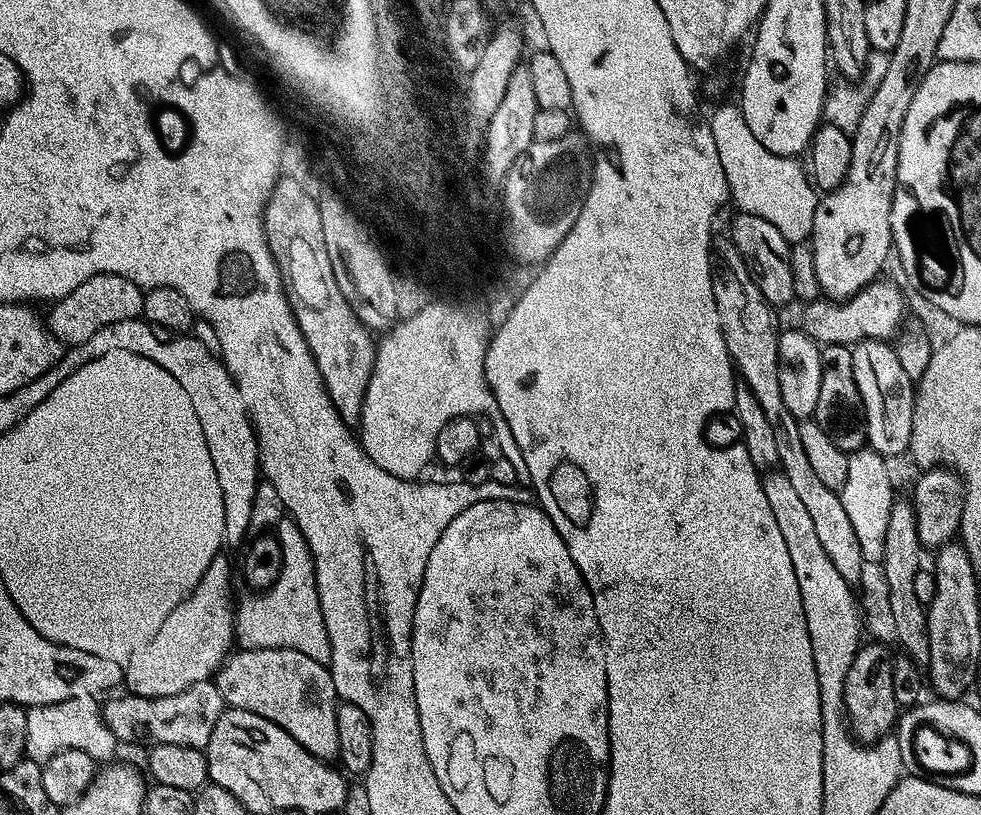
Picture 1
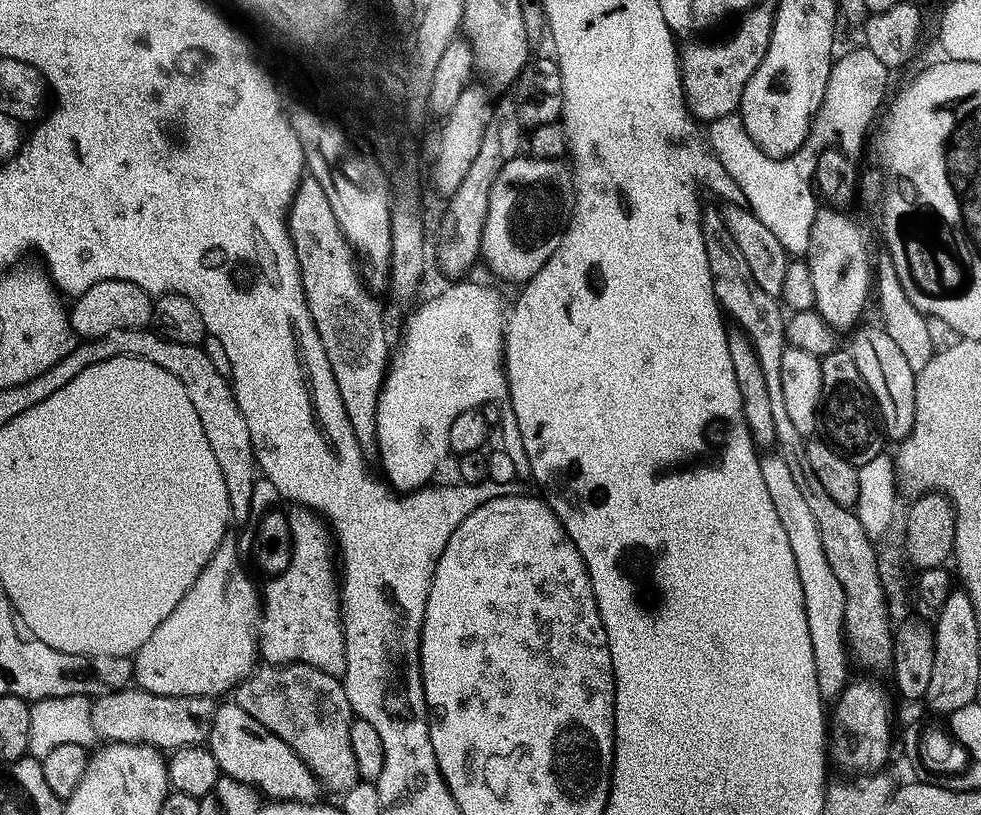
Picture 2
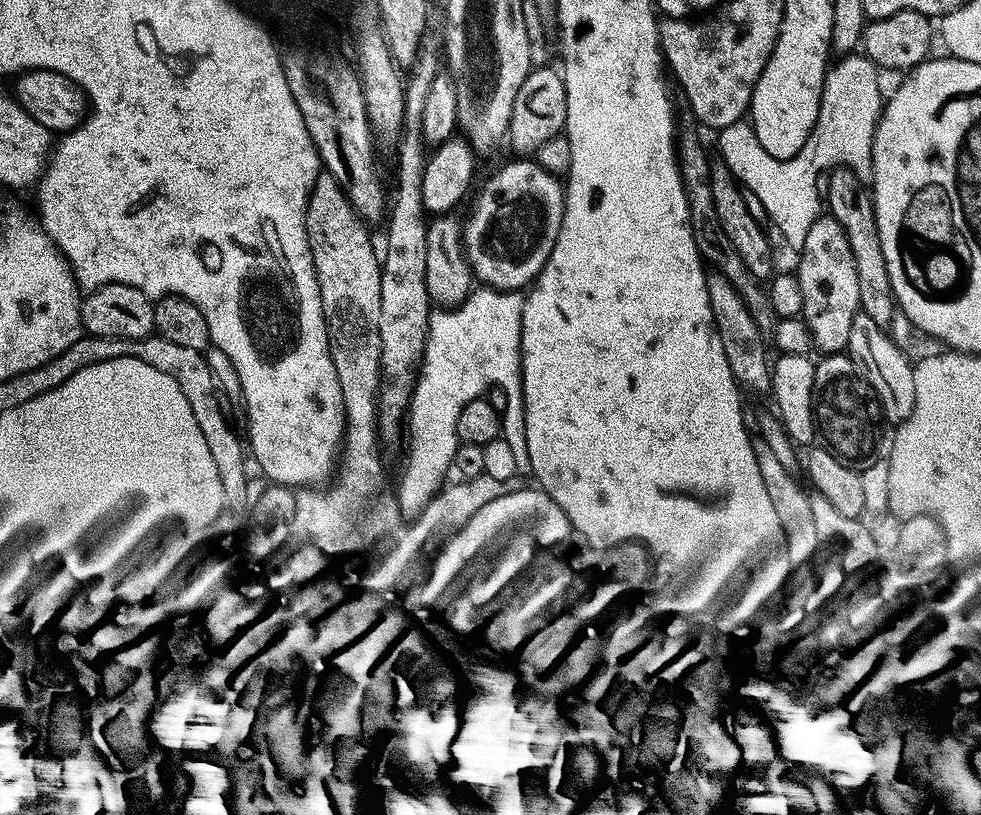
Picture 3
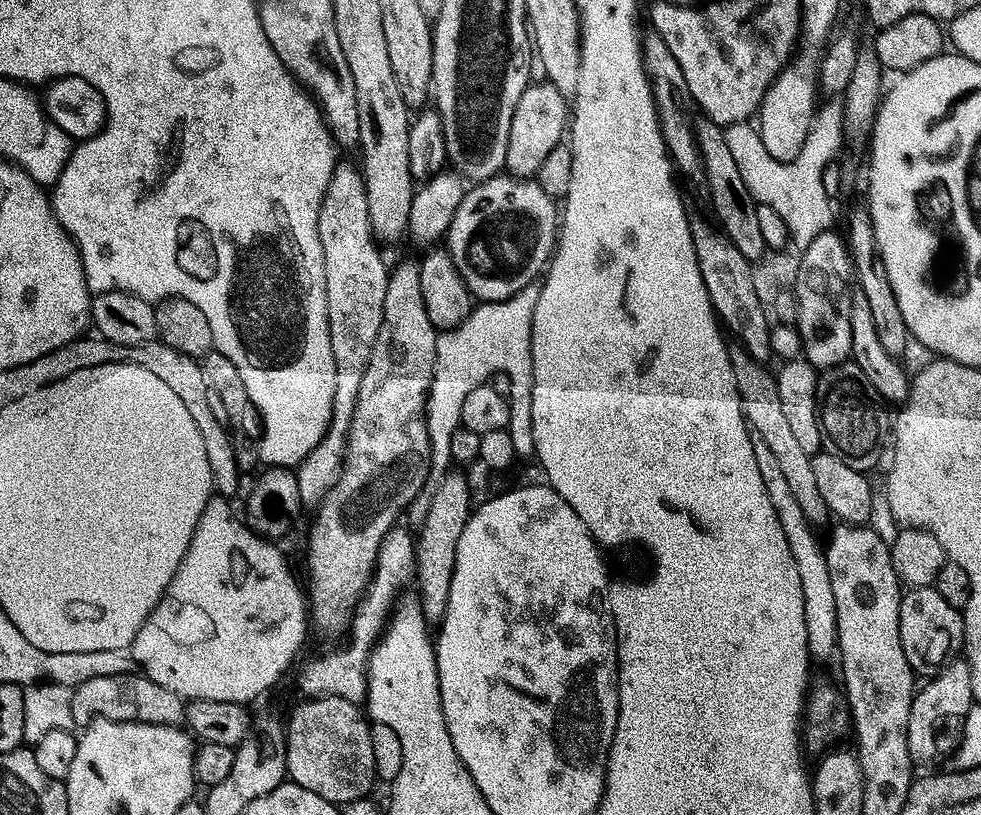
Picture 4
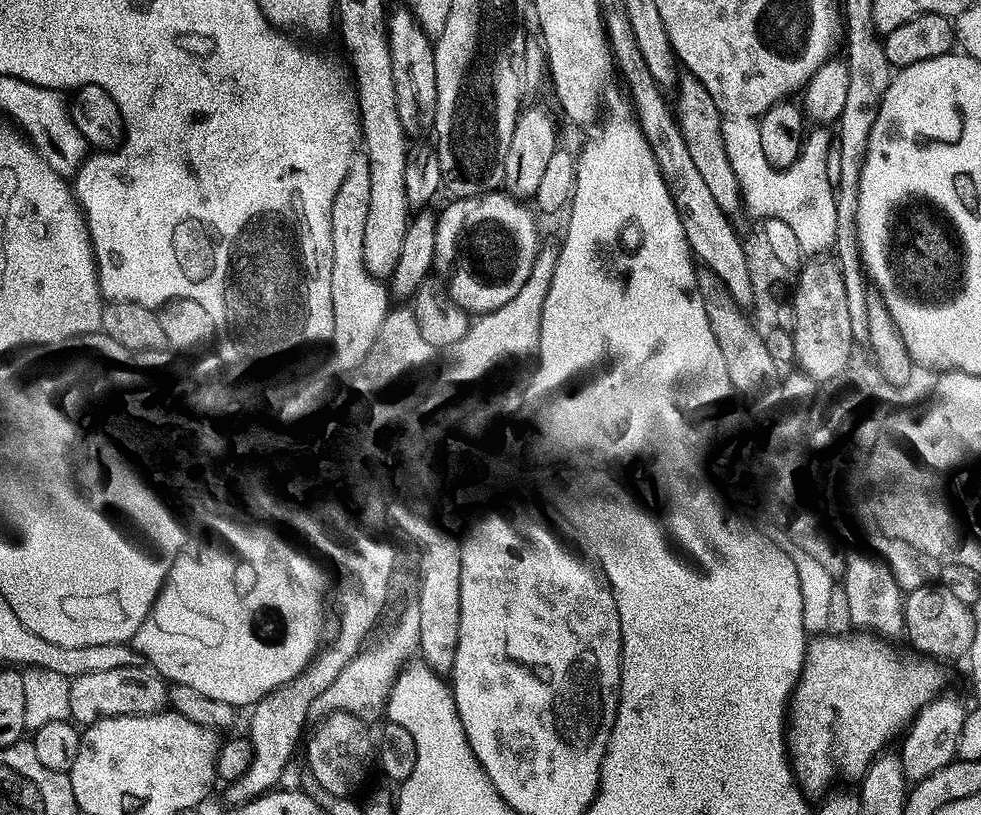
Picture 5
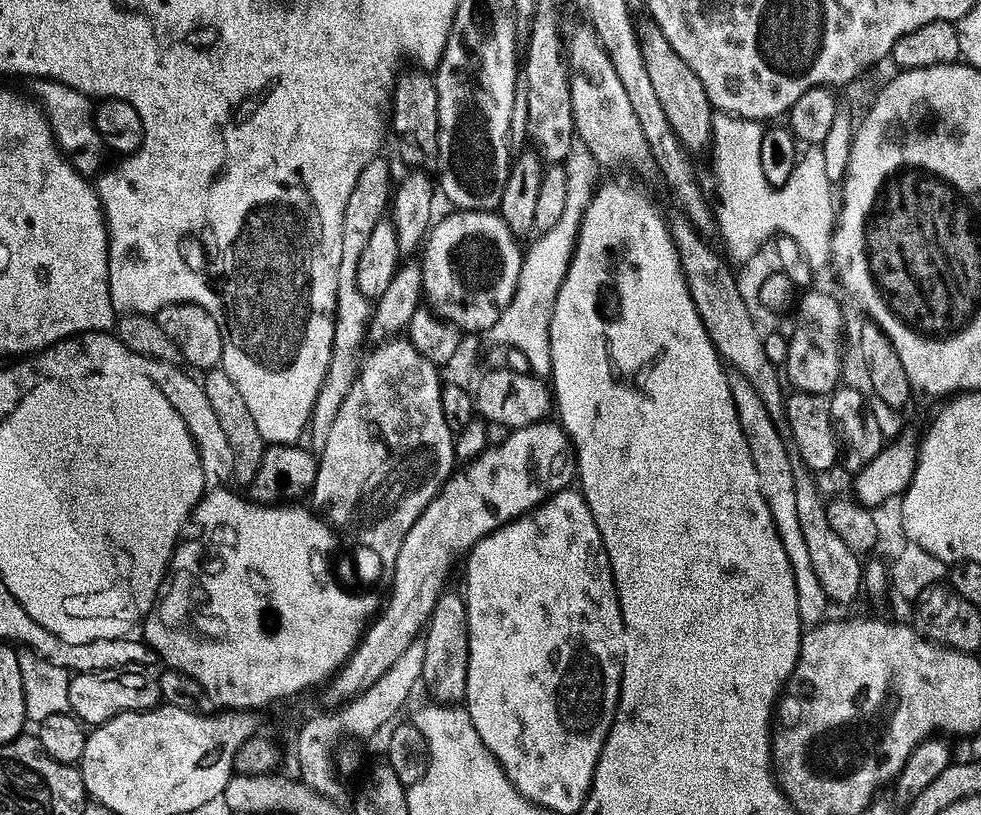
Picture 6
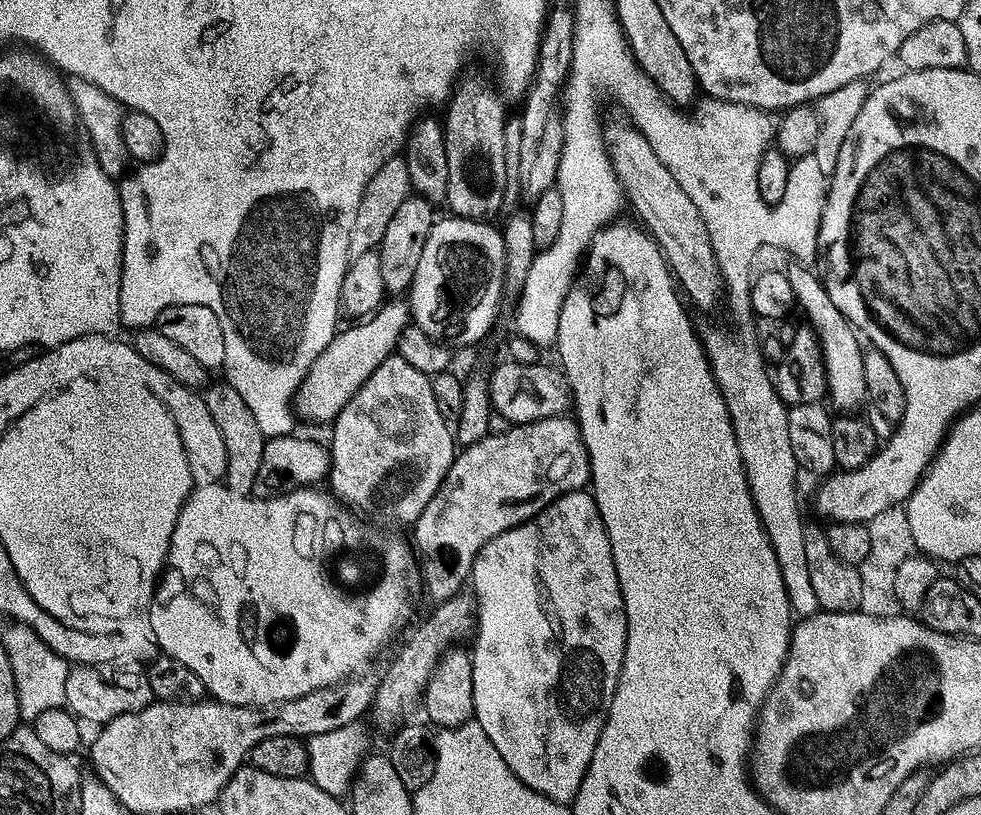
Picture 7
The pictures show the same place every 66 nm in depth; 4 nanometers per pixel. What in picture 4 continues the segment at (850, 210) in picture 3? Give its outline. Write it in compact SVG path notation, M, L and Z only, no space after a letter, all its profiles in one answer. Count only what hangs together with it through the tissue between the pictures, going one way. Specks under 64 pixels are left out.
M860 206L853 210L852 217L848 220L846 243L852 255L855 283L870 301L870 311L874 317L874 326L878 330L878 338L882 341L882 346L886 346L891 356L903 357L903 352L907 350L908 344L910 345L910 333L902 318L902 310L898 310L898 298L894 298L894 290L890 286L886 266L880 257L880 251L874 238L874 222L867 207Z

